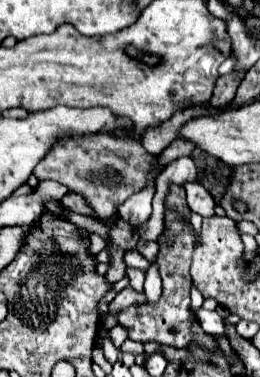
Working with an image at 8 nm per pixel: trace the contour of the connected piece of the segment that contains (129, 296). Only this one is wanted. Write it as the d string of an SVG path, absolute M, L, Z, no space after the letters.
M126 286L126 288L114 298L114 302L110 304L110 312L120 310L120 308L126 308L126 306L130 306L130 304L142 304L142 302L146 302L144 292L136 292L136 290L132 290L132 286Z

